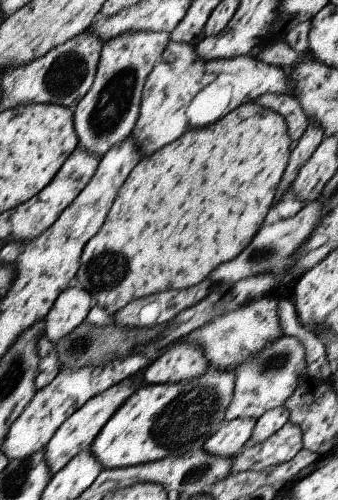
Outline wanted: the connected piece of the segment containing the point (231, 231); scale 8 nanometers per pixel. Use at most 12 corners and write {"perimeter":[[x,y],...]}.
{"perimeter":[[254,101],[144,156],[84,246],[110,314],[195,286],[273,207]]}

